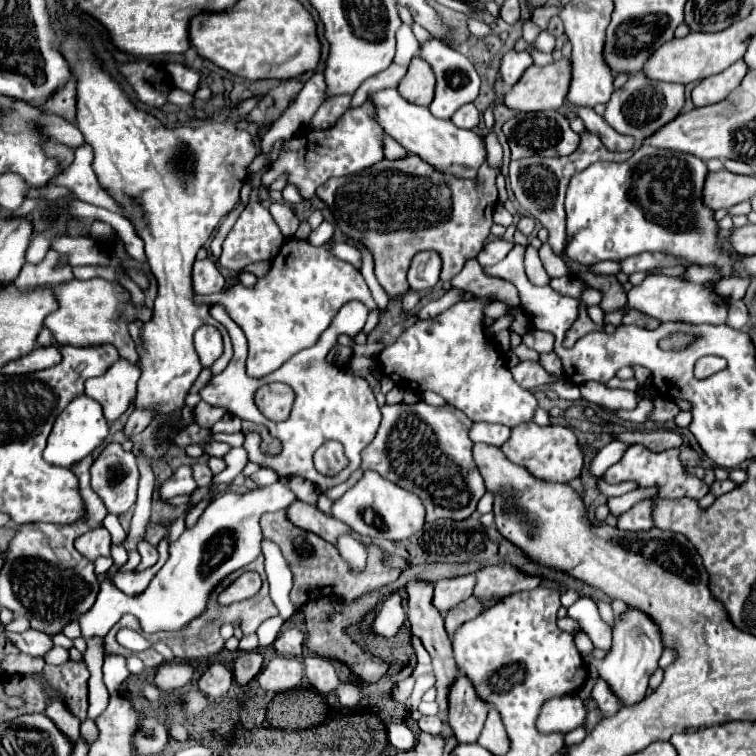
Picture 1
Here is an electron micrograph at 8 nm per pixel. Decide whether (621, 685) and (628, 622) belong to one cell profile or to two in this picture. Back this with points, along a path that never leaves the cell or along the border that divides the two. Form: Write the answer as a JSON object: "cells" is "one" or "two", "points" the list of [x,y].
{"cells":"one","points":[[618,683],[626,668]]}

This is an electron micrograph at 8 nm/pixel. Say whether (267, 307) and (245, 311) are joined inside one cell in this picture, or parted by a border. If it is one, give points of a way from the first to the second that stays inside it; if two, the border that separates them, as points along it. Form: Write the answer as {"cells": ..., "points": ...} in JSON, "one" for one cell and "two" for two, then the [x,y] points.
{"cells":"one","points":[[256,311]]}

